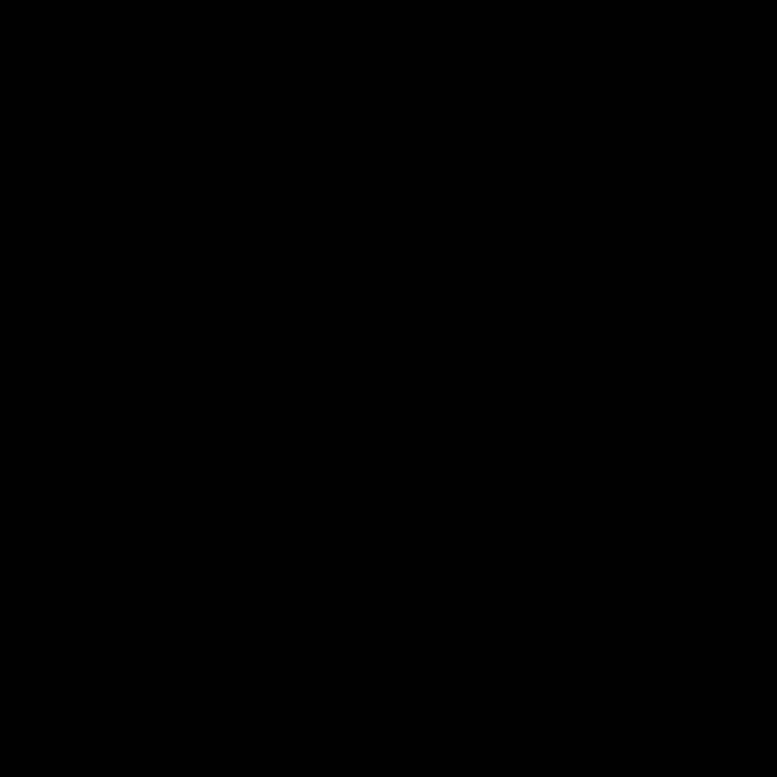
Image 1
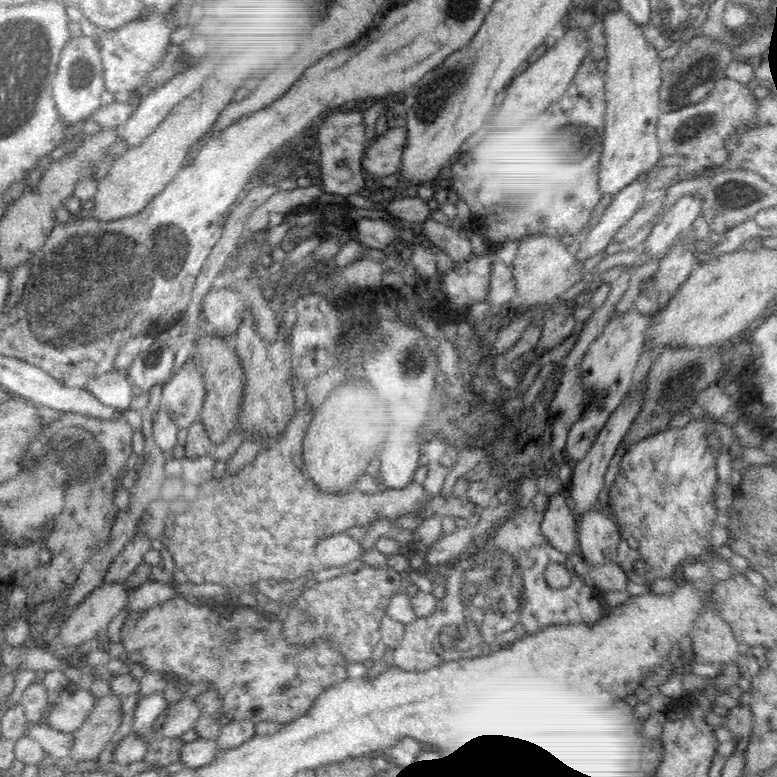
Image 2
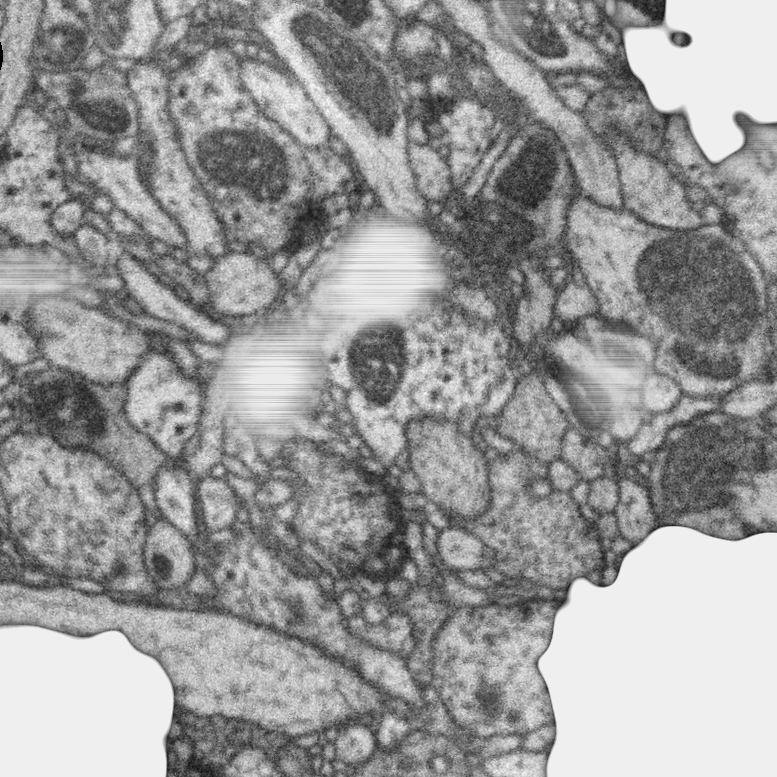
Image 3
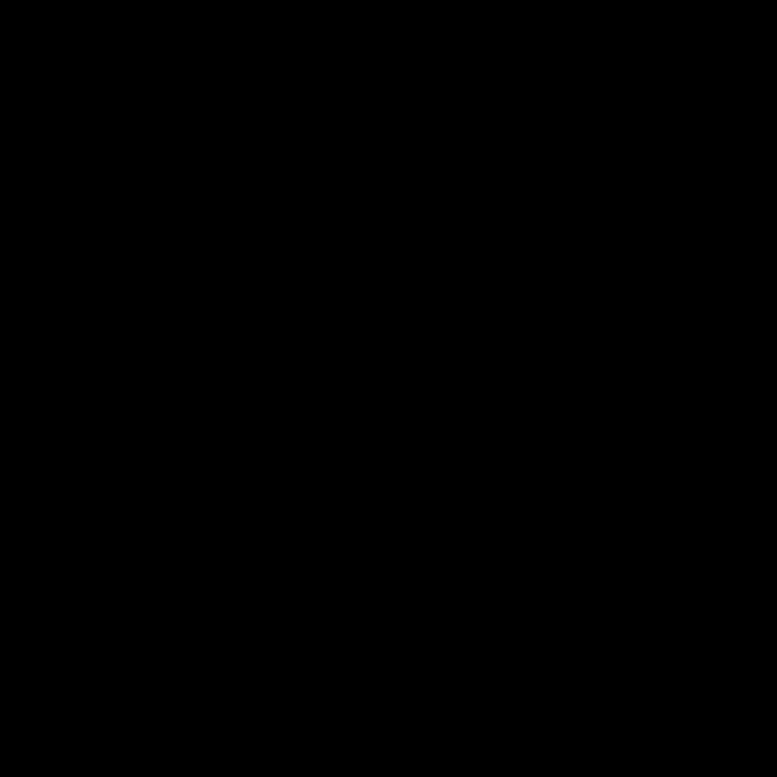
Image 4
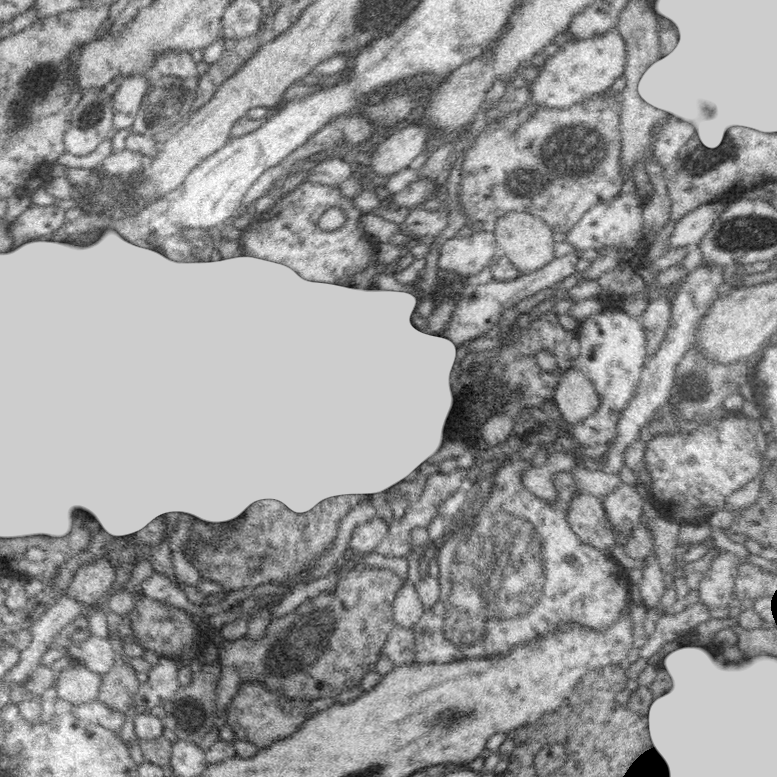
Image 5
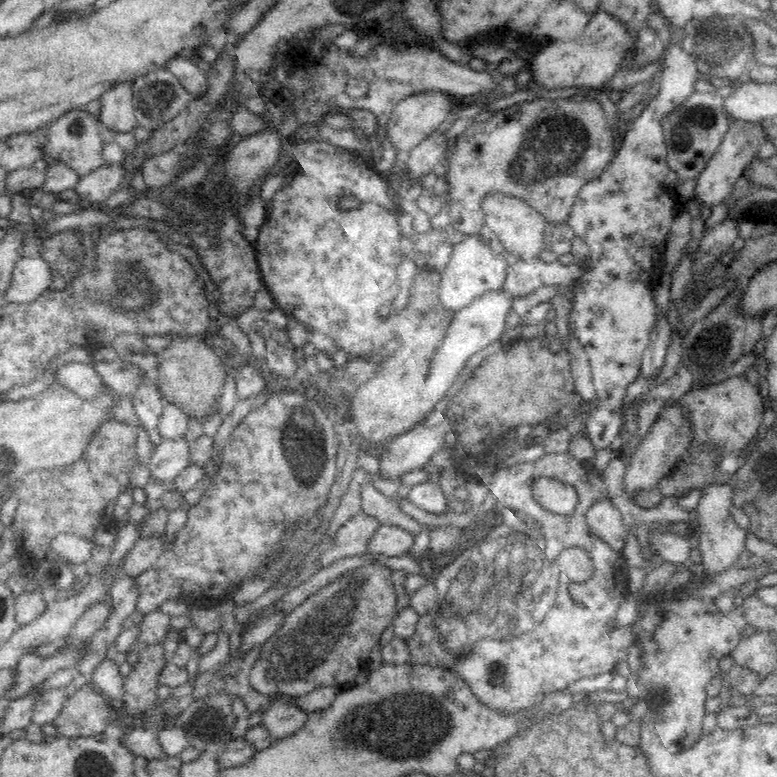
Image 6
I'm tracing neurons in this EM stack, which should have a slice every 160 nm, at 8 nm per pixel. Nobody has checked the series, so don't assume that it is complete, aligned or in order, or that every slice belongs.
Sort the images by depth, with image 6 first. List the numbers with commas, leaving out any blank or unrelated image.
6, 5, 2, 3

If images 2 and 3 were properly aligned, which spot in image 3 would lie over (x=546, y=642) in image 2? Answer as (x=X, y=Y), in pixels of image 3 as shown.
(x=236, y=636)

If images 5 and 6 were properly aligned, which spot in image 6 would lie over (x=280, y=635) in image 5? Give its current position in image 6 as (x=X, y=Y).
(x=289, y=629)

